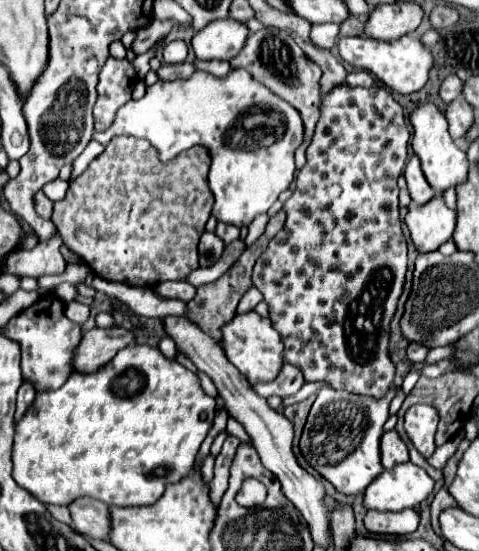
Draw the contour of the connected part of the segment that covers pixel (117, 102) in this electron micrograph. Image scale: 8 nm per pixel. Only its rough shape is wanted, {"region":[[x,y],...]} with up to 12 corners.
{"region":[[105,62],[93,108],[95,132],[131,100],[131,62]]}

